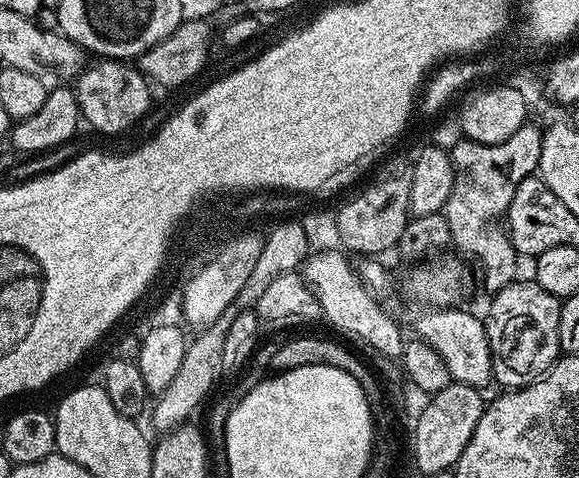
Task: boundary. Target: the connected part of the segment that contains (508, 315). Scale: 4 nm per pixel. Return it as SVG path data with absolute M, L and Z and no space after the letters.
M515 278L508 286L493 293L490 313L484 316L488 342L492 350L492 370L494 384L506 390L517 390L539 380L560 356L560 314L562 300L548 294L533 278Z

